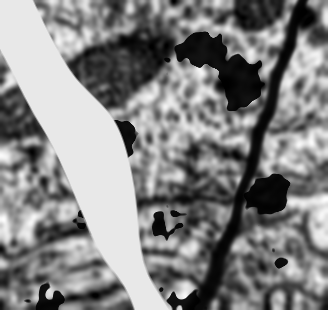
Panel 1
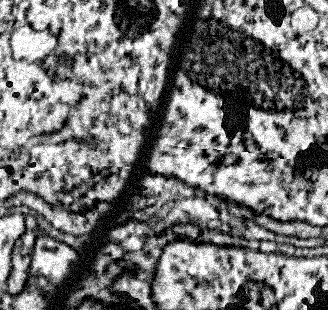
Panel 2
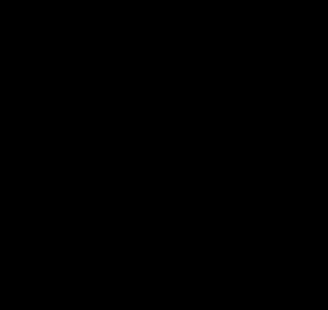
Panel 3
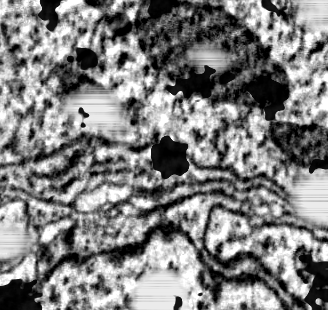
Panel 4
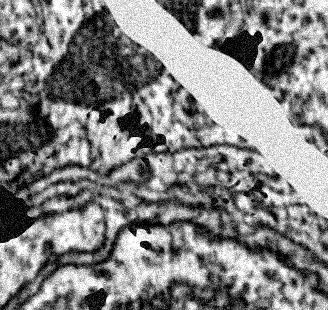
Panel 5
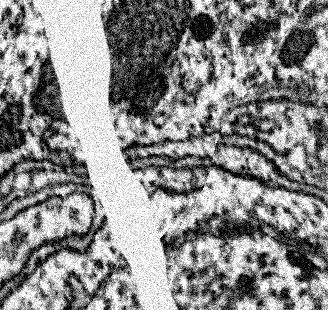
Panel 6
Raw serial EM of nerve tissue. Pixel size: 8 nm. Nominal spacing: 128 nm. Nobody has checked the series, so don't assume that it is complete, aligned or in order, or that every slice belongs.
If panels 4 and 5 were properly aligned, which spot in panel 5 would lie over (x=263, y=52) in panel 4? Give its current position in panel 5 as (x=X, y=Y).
(x=57, y=59)

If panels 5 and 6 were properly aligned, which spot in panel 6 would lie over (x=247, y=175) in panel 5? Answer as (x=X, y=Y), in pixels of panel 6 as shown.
(x=276, y=145)

